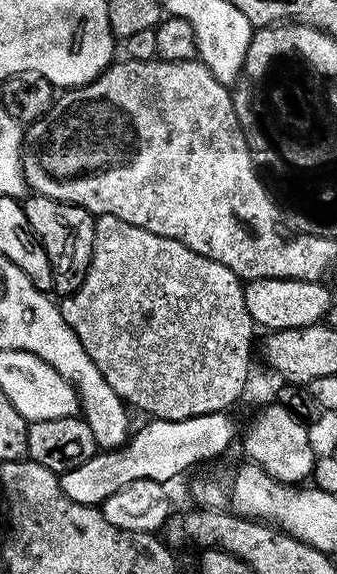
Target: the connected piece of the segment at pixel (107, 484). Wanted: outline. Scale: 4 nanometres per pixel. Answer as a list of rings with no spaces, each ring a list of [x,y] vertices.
[[[216,411],[183,421],[152,418],[138,432],[136,430],[124,446],[99,451],[95,457],[79,465],[78,469],[62,472],[60,487],[71,501],[100,506],[107,497],[133,481],[147,479],[168,484],[189,467],[213,459],[230,447],[236,435],[237,438],[239,435],[239,427],[237,431],[231,416],[228,412]]]

